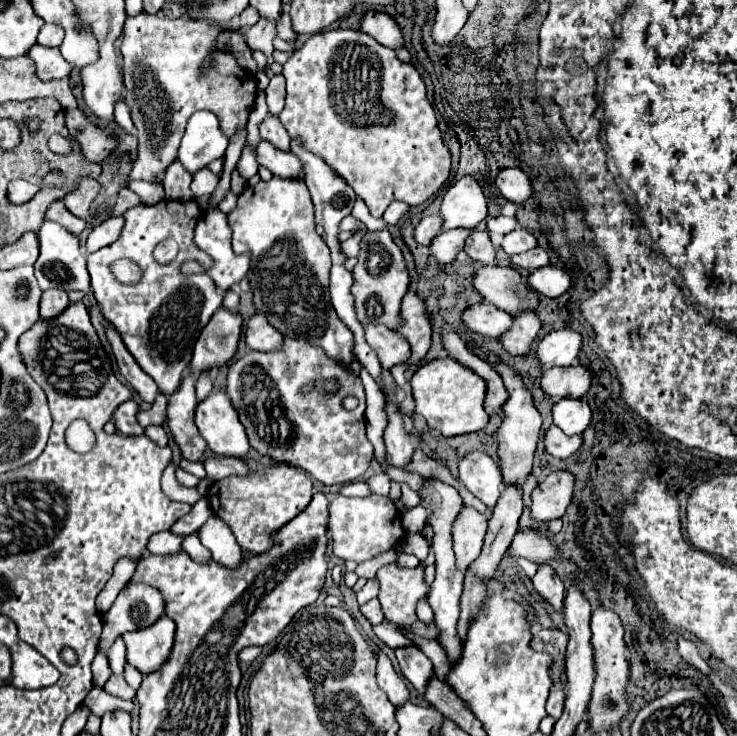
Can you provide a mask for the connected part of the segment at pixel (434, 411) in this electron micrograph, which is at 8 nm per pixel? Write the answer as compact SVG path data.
M452 356L436 358L422 364L414 372L410 384L416 402L416 414L422 414L428 426L440 430L444 436L476 432L488 424L488 414L484 412L486 382L470 368L458 364L458 360L454 360Z

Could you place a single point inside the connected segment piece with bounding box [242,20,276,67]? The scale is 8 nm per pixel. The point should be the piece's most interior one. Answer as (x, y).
(259, 37)

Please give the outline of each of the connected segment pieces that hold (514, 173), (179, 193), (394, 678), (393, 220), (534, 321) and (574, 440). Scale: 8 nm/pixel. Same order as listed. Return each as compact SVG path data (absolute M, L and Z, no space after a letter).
M504 168L500 170L496 178L496 186L500 188L502 196L508 198L510 202L526 202L532 196L532 184L528 174L524 174L518 168Z
M174 160L170 164L170 168L166 168L166 174L162 180L162 186L166 190L166 198L168 200L182 200L182 202L192 200L194 194L190 192L190 182L192 182L192 176L182 168L182 164L178 160Z
M384 652L378 654L378 686L388 694L390 702L398 708L410 700L410 692L404 680L394 672L392 662Z
M392 202L392 204L388 206L388 210L384 212L384 220L386 220L390 226L396 226L396 224L402 222L402 218L408 214L408 210L410 210L408 204L404 204L404 202Z
M522 312L514 316L512 328L500 338L502 346L512 354L512 356L526 356L530 352L532 342L536 340L542 324L534 312Z
M550 426L546 436L546 452L550 452L556 458L568 458L582 446L582 436L566 436L558 426Z

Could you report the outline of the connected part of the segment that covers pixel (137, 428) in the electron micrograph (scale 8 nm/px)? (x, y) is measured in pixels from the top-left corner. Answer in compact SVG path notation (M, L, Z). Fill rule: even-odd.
M128 400L128 402L118 406L118 410L114 414L114 424L116 424L120 434L126 434L126 436L140 436L140 434L144 434L144 428L136 420L138 412L140 412L140 406L138 406L136 400Z

